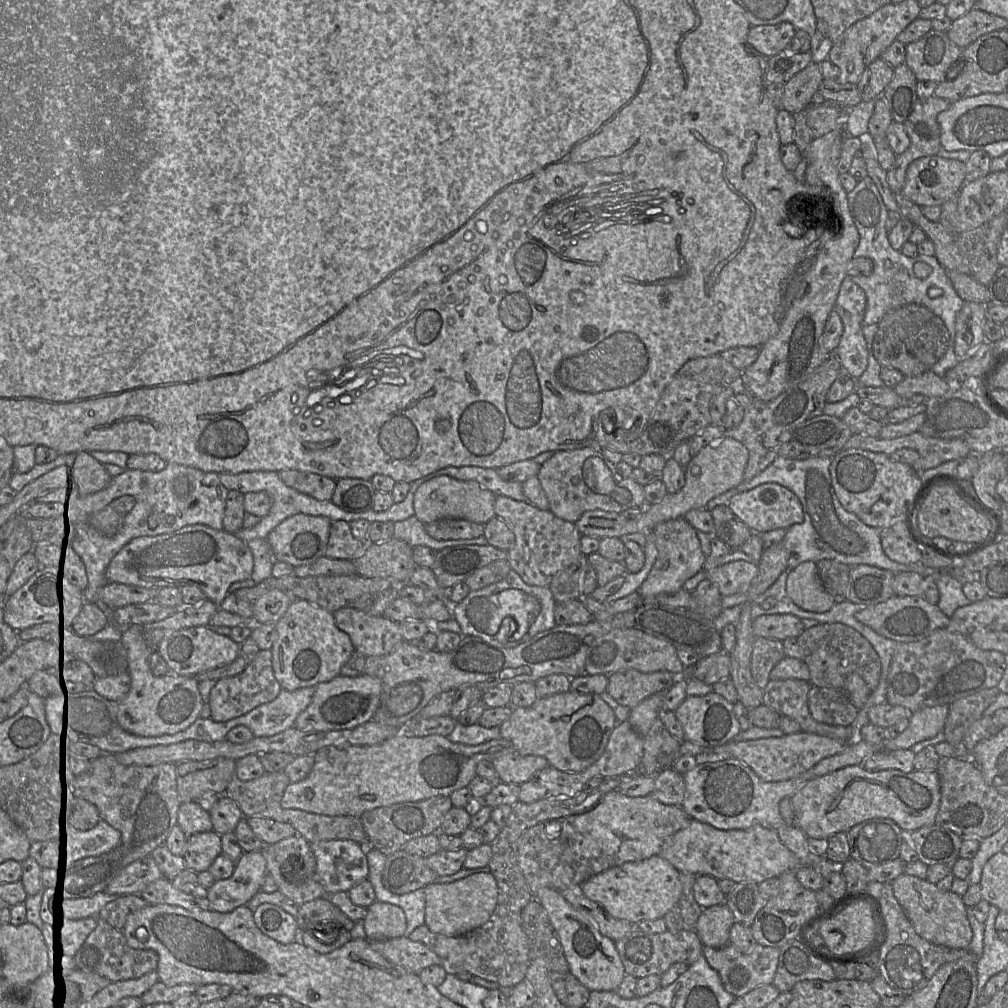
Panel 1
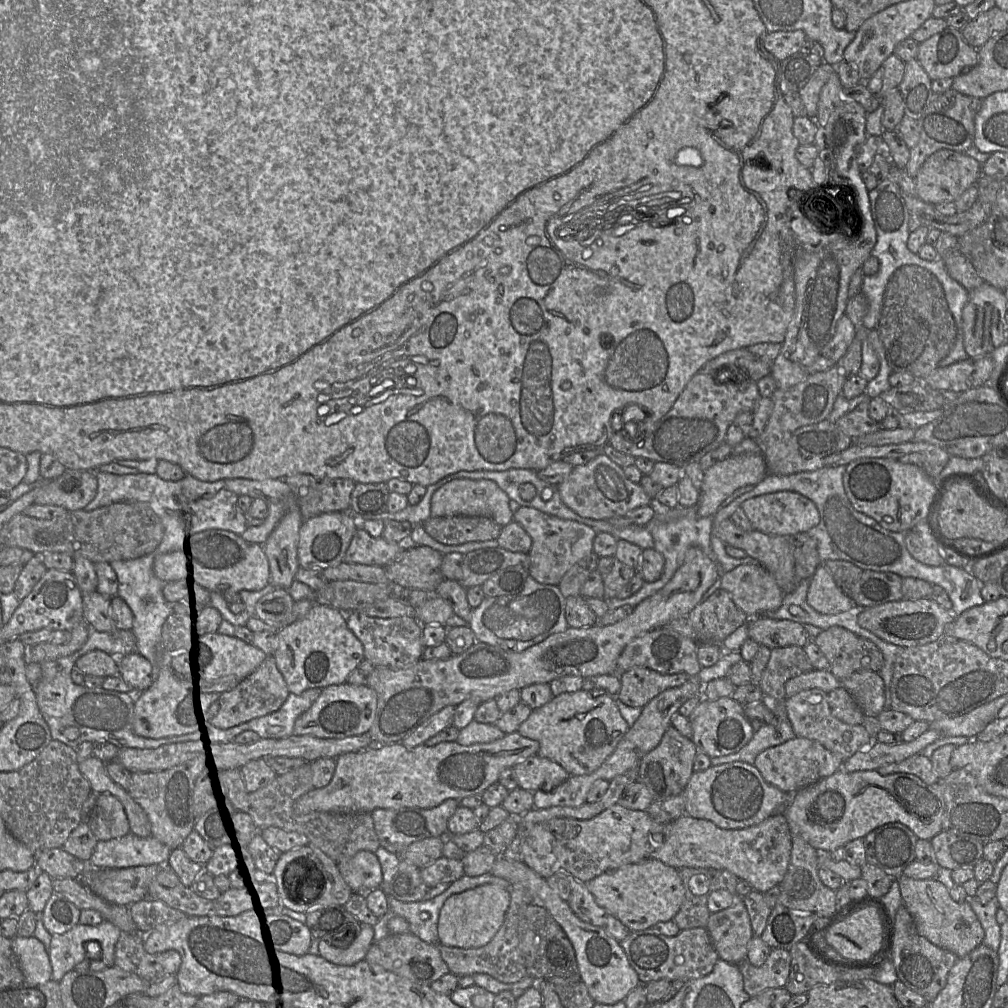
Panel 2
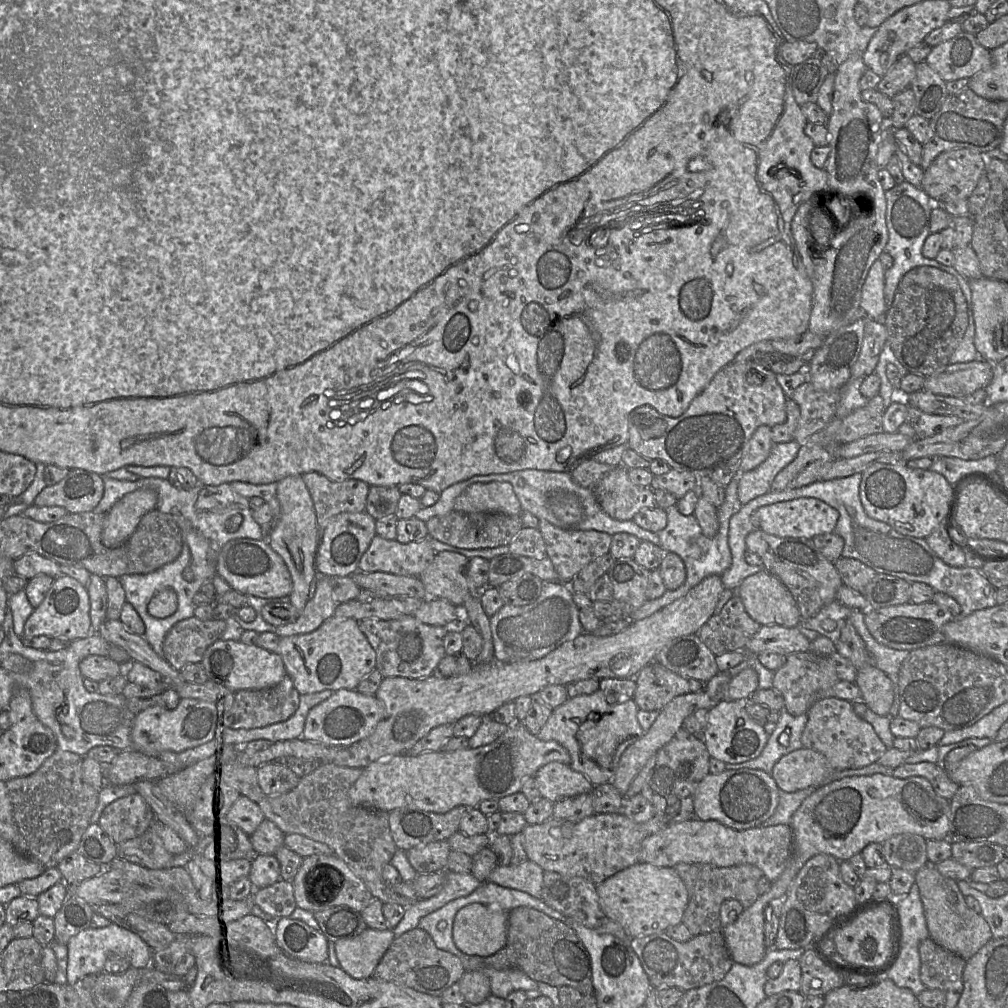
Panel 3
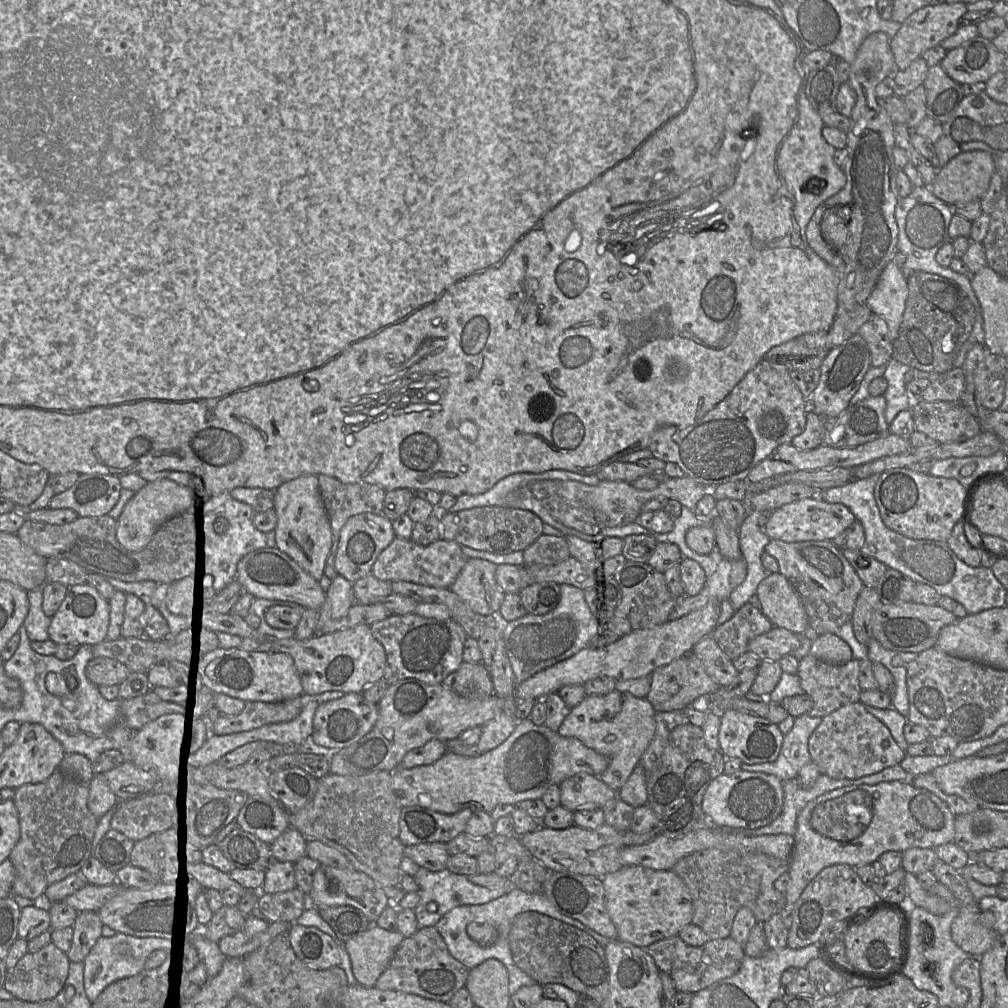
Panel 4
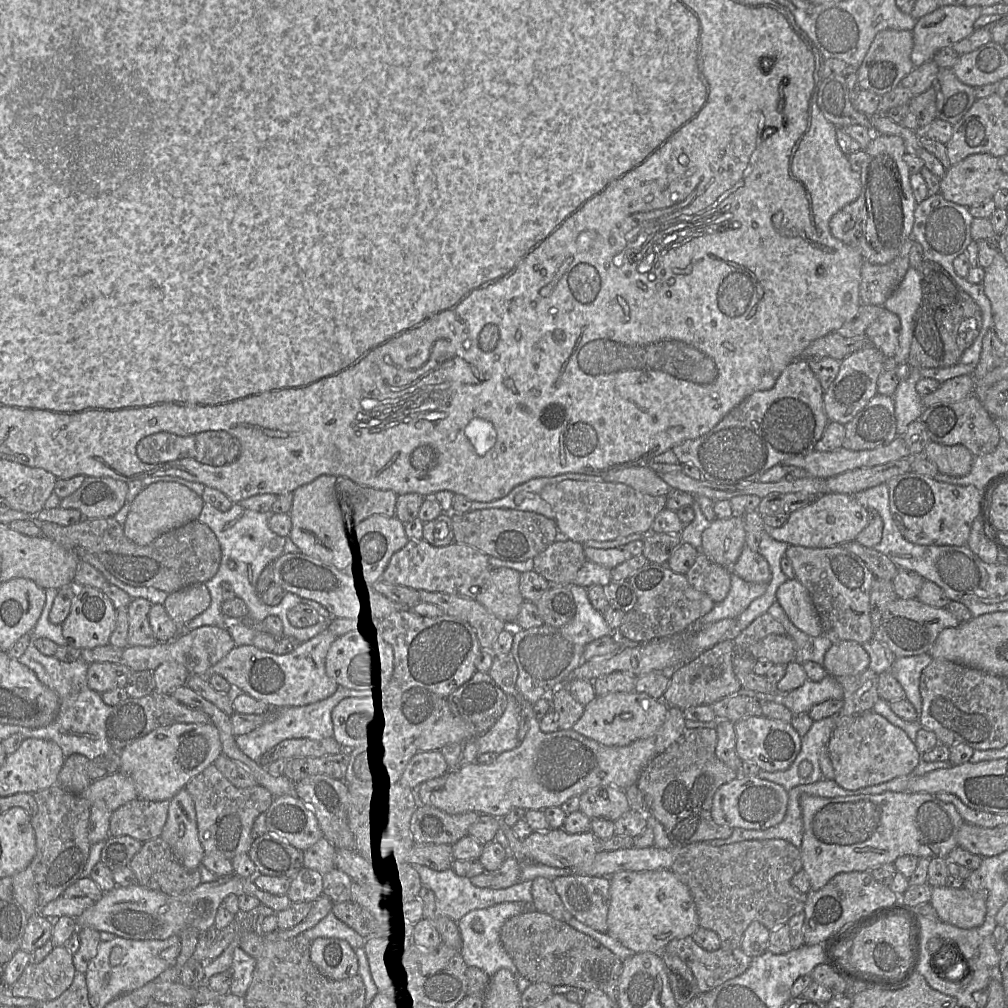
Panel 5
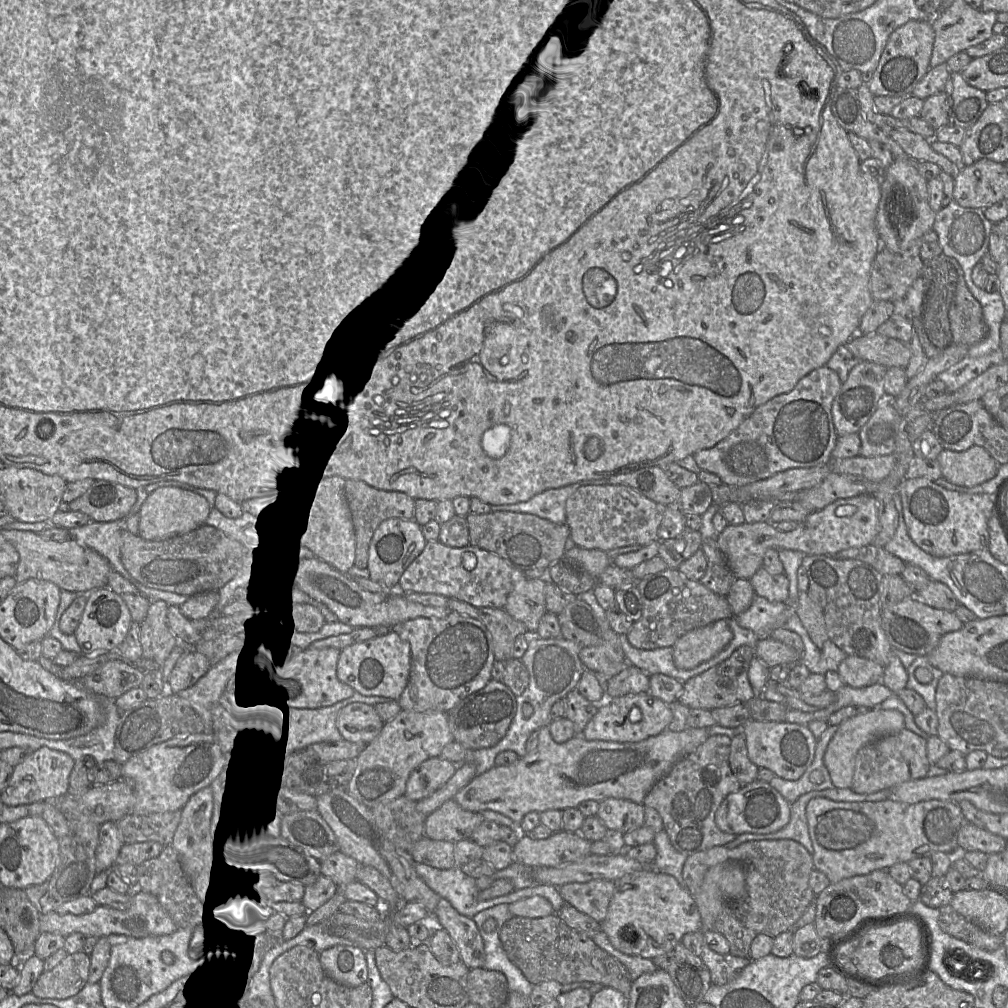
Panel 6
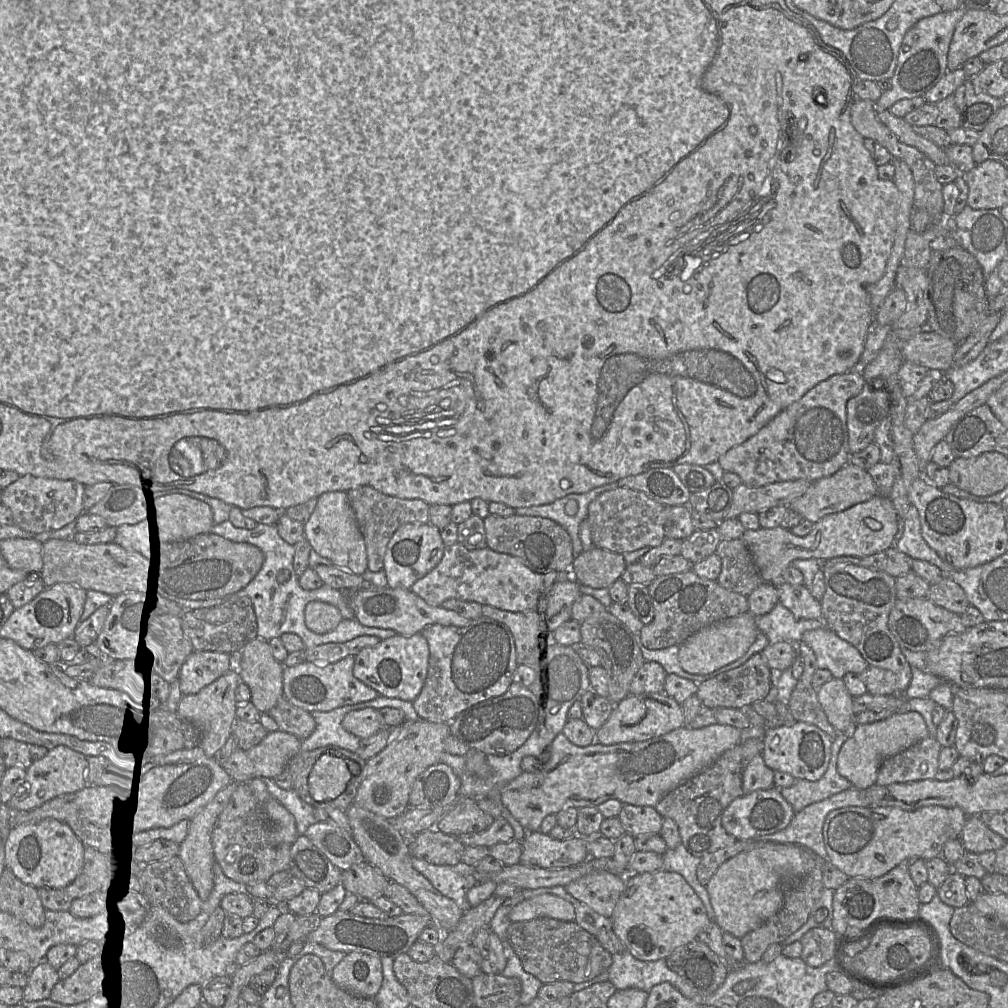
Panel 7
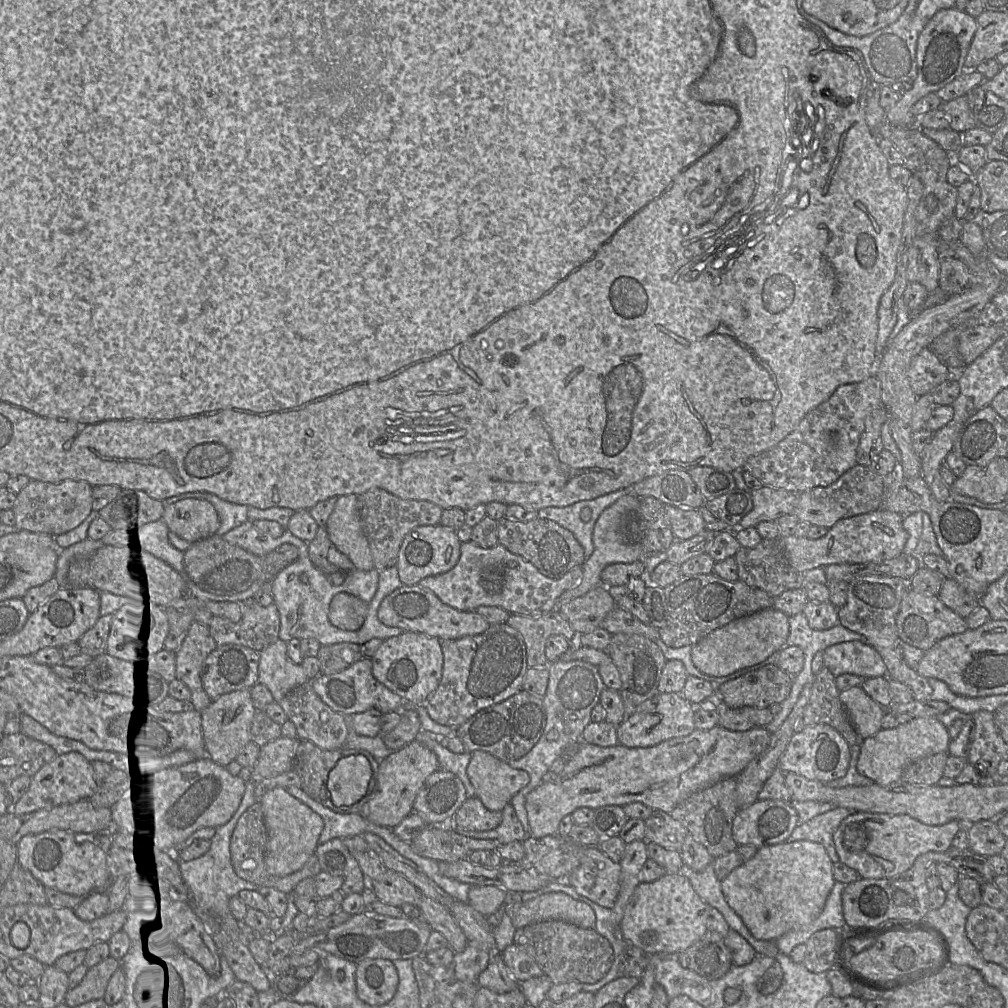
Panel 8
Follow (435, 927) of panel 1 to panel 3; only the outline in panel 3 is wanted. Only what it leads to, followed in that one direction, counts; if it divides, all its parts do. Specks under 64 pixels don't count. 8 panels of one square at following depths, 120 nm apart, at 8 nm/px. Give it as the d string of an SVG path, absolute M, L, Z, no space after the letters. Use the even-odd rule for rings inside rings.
M473 903L461 908L453 921L453 941L467 955L487 957L507 943L508 913L496 906Z

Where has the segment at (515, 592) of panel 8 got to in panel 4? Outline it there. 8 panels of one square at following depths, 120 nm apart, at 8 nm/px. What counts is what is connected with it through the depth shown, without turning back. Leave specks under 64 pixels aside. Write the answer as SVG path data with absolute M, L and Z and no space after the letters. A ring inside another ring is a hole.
M395 537L377 557L371 569L371 575L388 582L406 581L450 589L468 559L461 545L454 541L438 539L431 544L421 545L411 539Z

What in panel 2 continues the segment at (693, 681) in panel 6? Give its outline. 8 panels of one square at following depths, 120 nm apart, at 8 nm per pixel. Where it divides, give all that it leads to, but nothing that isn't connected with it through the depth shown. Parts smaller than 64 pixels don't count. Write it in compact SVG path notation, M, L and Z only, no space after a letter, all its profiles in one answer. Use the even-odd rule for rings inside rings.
M633 667L617 674L621 689L616 698L633 708L643 708L660 693L682 686L690 678L684 673L661 674L645 667Z

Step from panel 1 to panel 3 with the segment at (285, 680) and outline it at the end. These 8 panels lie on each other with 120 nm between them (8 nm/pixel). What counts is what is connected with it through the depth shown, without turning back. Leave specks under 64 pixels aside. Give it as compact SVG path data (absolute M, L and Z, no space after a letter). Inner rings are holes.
M332 616L313 632L283 637L277 648L277 653L281 656L287 675L300 695L324 690L357 690L361 680L376 668L376 652L361 631L359 622L352 618Z

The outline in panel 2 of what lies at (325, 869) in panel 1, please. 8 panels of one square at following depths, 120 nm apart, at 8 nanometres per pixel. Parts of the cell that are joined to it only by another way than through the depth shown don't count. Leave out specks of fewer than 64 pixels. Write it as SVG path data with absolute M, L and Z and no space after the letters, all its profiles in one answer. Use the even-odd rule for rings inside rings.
M360 851L347 860L337 863L344 881L354 893L366 893L381 888L383 873L375 853Z

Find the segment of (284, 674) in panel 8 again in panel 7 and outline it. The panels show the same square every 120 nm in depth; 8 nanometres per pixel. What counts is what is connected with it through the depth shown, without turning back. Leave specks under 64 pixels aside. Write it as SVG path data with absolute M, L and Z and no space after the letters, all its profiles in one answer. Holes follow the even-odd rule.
M258 637L248 642L236 658L236 668L241 681L250 688L252 703L261 713L269 712L283 697L283 663L274 658L269 641Z

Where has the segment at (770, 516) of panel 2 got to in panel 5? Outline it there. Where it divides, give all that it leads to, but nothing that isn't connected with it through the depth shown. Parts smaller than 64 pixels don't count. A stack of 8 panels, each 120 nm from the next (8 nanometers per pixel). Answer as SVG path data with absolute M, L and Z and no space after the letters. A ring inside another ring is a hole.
M826 493L816 496L811 504L791 513L783 526L768 528L764 525L764 532L772 539L785 542L790 546L827 548L855 541L857 535L868 525L869 517L869 510L862 506L853 495Z

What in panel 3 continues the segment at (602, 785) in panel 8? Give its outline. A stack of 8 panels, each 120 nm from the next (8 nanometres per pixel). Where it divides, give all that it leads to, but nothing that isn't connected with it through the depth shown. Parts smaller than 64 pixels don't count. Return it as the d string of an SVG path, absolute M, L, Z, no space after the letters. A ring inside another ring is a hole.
M515 722L492 743L478 748L383 757L362 769L348 796L355 805L385 812L410 808L442 814L457 806L477 808L484 800L521 792L524 781L550 762L569 765L570 754L556 741L542 741Z

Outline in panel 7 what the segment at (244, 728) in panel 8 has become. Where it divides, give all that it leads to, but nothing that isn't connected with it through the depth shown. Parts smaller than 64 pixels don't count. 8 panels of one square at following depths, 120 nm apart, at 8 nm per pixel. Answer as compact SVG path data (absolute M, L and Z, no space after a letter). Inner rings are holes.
M235 666L198 693L184 695L176 707L180 717L191 721L199 728L201 737L198 746L208 757L218 759L218 753L233 733L238 707L236 688L240 682L241 677Z

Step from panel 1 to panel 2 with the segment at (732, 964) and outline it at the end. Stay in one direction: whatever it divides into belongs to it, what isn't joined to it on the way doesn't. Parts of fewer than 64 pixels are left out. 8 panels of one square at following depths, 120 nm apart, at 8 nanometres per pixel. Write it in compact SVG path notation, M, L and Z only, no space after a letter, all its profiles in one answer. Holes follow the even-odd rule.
M771 949L761 966L754 966L747 960L737 964L742 976L745 992L754 997L770 988L785 987L790 973L791 955L789 949Z

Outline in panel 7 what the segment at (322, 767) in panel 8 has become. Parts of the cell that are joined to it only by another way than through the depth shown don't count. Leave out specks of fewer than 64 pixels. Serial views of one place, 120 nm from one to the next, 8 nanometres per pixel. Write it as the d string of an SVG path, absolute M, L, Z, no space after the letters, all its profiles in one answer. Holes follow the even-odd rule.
M326 746L314 750L299 750L288 762L284 771L277 776L275 783L285 790L293 790L306 803L320 808L320 803L332 803L334 800L328 802L317 802L310 794L308 788L309 773L319 757L322 755L330 755L335 757L355 757L353 752L347 749Z

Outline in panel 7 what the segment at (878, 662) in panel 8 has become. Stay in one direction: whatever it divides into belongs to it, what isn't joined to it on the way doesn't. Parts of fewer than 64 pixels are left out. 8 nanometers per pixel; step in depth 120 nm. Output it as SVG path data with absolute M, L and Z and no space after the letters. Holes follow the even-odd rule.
M829 628L807 631L803 634L803 641L814 652L817 667L830 671L836 679L847 673L859 675L869 667L854 646Z

